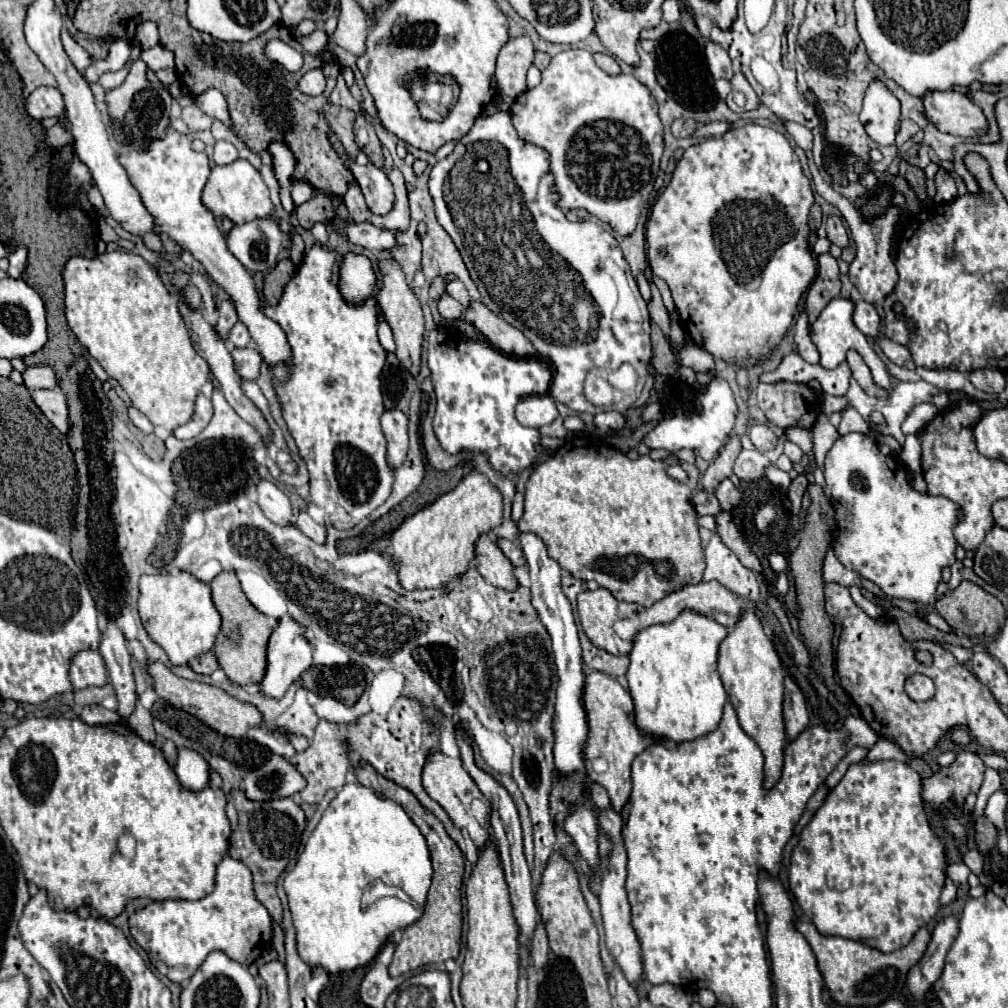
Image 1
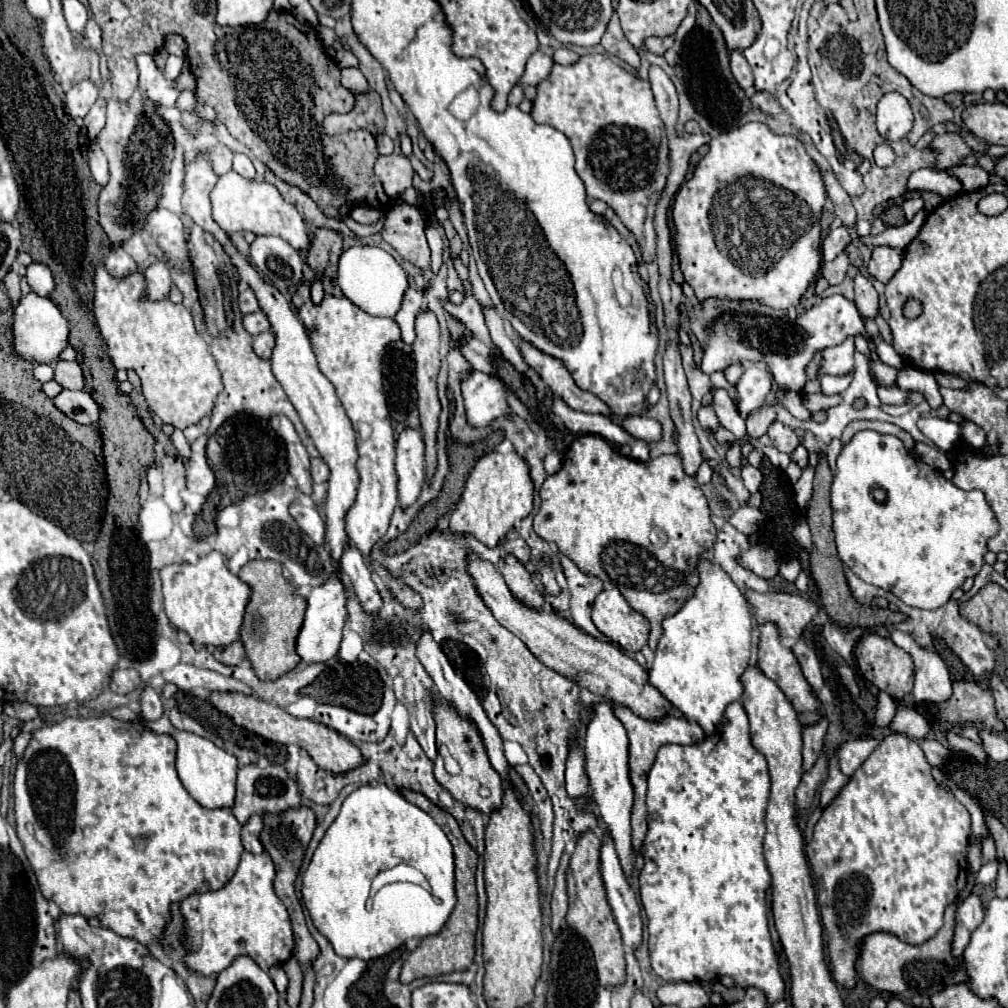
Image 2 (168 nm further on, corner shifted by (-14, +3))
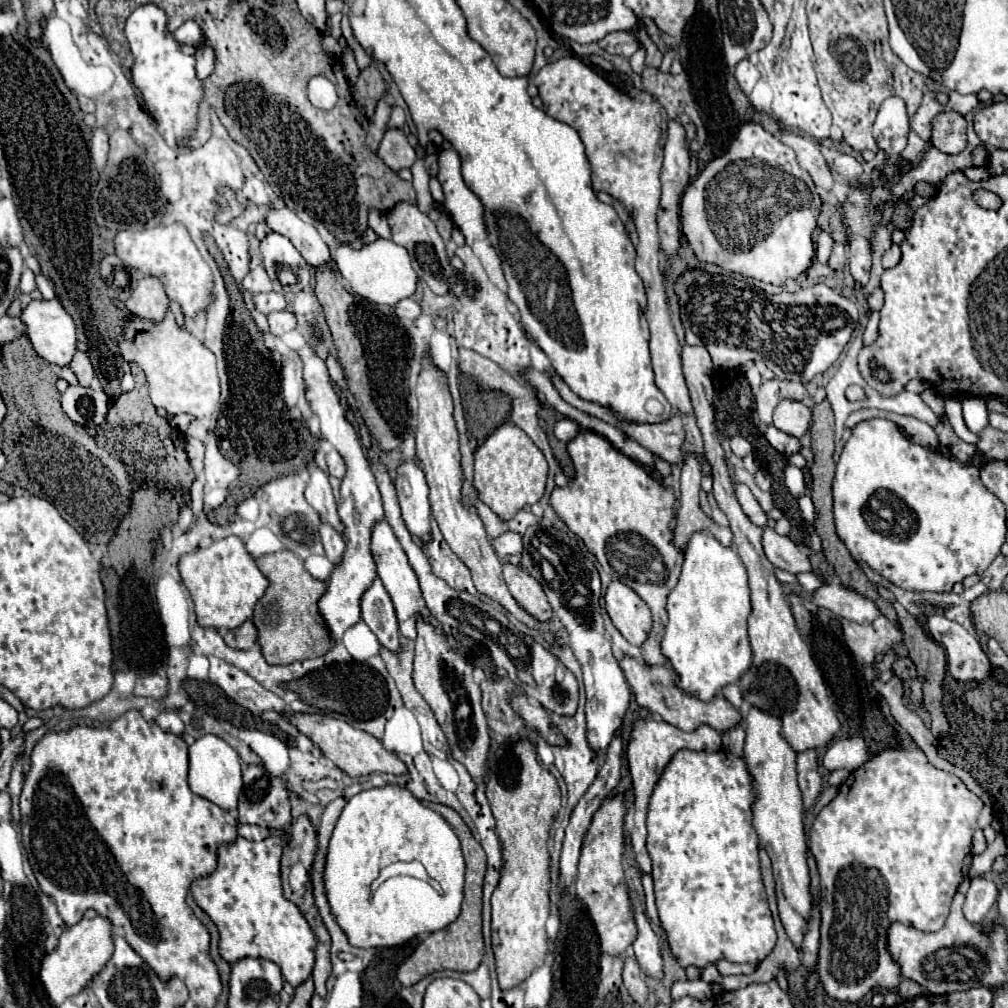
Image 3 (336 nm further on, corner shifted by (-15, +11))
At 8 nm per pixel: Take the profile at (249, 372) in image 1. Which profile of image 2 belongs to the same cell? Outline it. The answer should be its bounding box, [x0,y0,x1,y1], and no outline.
[254,330,276,358]

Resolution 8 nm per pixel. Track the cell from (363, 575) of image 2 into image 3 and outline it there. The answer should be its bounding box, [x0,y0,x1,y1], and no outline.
[361,578,399,652]

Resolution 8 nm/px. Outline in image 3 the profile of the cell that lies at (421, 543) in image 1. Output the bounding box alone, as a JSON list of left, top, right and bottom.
[473,422,547,520]

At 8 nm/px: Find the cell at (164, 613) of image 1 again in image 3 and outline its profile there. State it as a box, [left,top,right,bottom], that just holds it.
[177,536,269,628]

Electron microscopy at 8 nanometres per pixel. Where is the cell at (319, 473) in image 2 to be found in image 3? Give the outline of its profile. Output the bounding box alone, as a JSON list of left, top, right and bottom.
[325,450,345,478]

